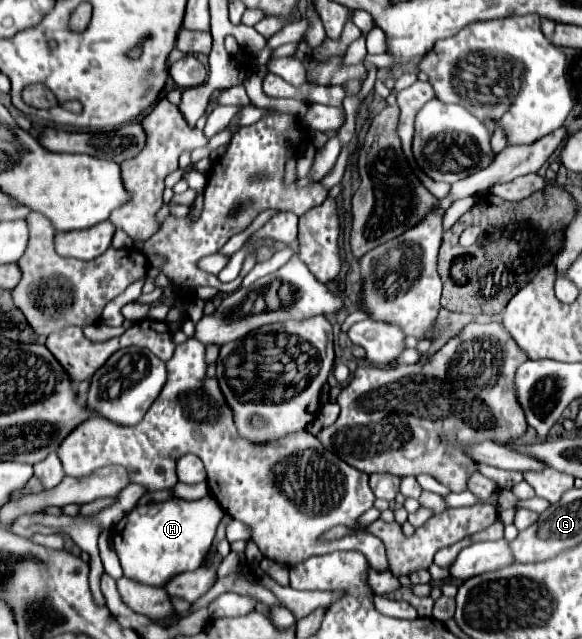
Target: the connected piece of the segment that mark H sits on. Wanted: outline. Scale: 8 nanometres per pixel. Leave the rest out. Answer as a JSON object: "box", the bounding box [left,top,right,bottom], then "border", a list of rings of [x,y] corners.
{"box":[111,495,225,587],"border":[[[211,495],[197,501],[167,499],[133,509],[125,519],[121,519],[121,523],[117,523],[117,527],[111,529],[113,547],[119,555],[125,577],[145,585],[163,587],[171,577],[199,569],[201,561],[209,553],[215,529],[223,515],[225,511]]]}

